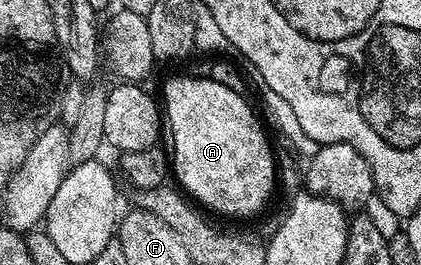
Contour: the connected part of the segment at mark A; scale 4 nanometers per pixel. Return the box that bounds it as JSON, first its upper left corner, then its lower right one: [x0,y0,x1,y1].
[162,75,276,219]

